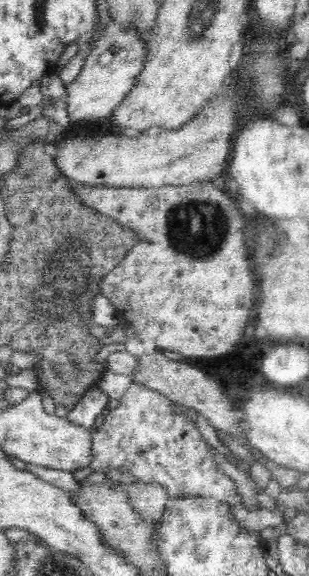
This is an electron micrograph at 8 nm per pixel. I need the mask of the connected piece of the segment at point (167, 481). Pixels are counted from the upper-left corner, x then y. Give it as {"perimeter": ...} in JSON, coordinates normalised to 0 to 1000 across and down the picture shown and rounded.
{"perimeter":[[[430,663],[385,696],[388,701],[369,712],[350,712],[330,740],[298,757],[311,790],[291,806],[298,816],[382,826],[385,816],[401,814],[447,830],[447,837],[511,835],[544,847],[550,866],[641,859],[738,870],[764,891],[770,908],[809,922],[926,911],[916,887],[903,884],[838,882],[806,887],[786,877],[761,852],[767,844],[702,814],[680,788],[680,774],[654,760],[650,750],[599,722],[563,715],[557,696],[524,682]]]}

